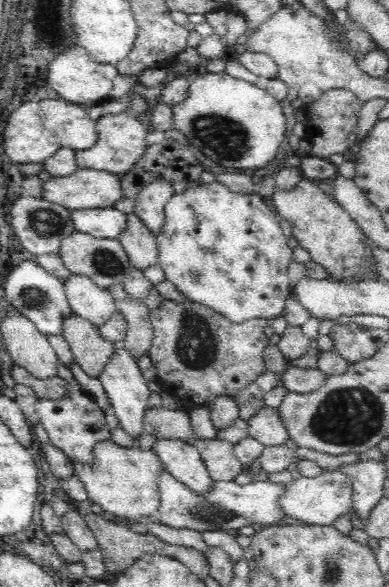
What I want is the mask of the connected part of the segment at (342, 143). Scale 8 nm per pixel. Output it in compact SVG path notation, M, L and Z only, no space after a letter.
M331 89L325 91L317 100L306 103L303 111L307 115L305 138L311 143L309 155L328 159L331 154L343 154L348 148L348 141L356 130L360 110L364 102L347 89Z

